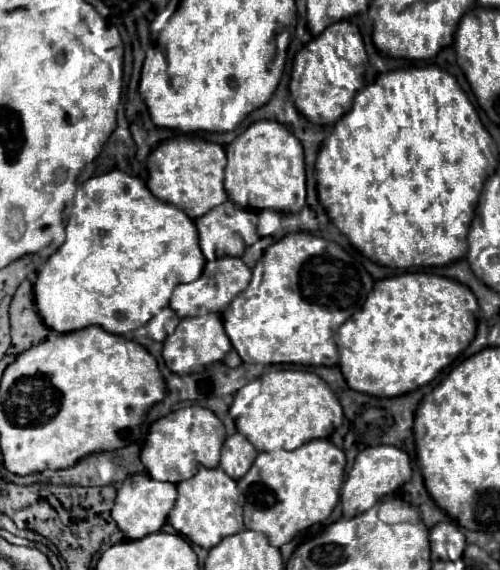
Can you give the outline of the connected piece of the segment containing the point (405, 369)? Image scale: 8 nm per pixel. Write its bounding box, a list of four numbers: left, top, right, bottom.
[334,273,478,397]

